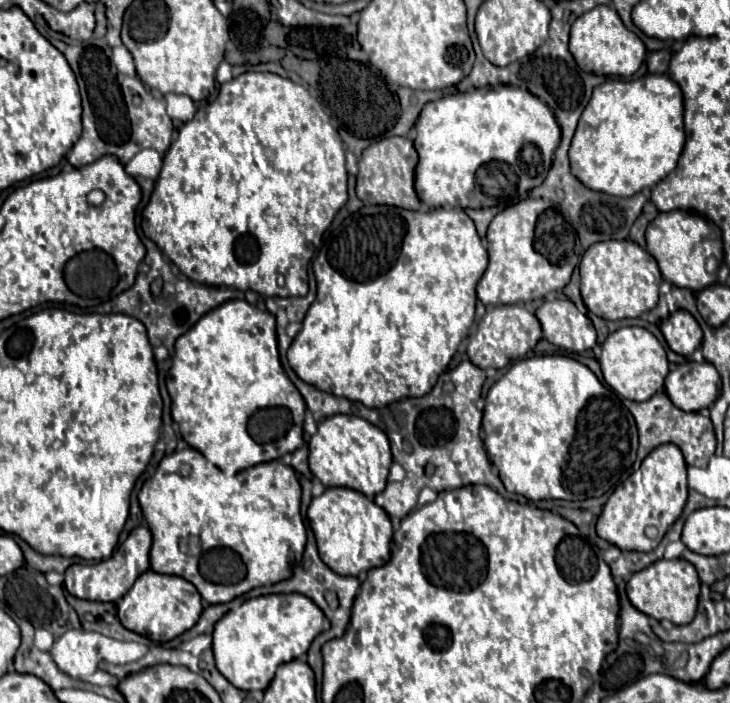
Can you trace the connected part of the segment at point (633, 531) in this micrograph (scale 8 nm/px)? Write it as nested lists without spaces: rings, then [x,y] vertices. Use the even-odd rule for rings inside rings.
[[[661,444],[655,448],[641,464],[641,468],[632,473],[626,480],[615,488],[609,496],[603,512],[597,520],[599,538],[615,544],[621,550],[649,552],[663,538],[665,530],[679,518],[683,506],[687,502],[687,466],[681,456],[681,450],[675,444]],[[647,526],[659,532],[657,540],[649,540],[645,536]]]

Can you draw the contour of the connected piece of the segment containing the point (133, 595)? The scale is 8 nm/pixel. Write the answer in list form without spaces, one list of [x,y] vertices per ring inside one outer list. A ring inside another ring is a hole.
[[[153,570],[143,572],[133,588],[117,602],[119,620],[127,630],[133,630],[145,638],[149,638],[155,644],[171,642],[173,638],[187,632],[201,616],[203,604],[197,588],[189,584],[187,580],[181,580],[179,576],[165,576],[157,574]]]

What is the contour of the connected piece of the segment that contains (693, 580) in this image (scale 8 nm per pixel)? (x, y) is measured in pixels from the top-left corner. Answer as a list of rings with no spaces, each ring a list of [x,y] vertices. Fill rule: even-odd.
[[[663,558],[631,576],[631,580],[627,582],[627,596],[629,596],[629,602],[639,612],[655,620],[669,620],[673,624],[689,624],[697,612],[699,586],[701,582],[693,564],[689,564],[683,558],[677,558],[677,560]]]

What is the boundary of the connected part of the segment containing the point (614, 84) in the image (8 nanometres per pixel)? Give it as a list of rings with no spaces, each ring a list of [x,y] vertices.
[[[647,74],[629,82],[609,80],[593,90],[589,104],[579,118],[569,148],[571,174],[593,192],[605,192],[611,196],[633,196],[643,188],[661,182],[677,166],[683,144],[683,96],[681,88],[677,88],[677,84],[669,80],[667,74]]]

